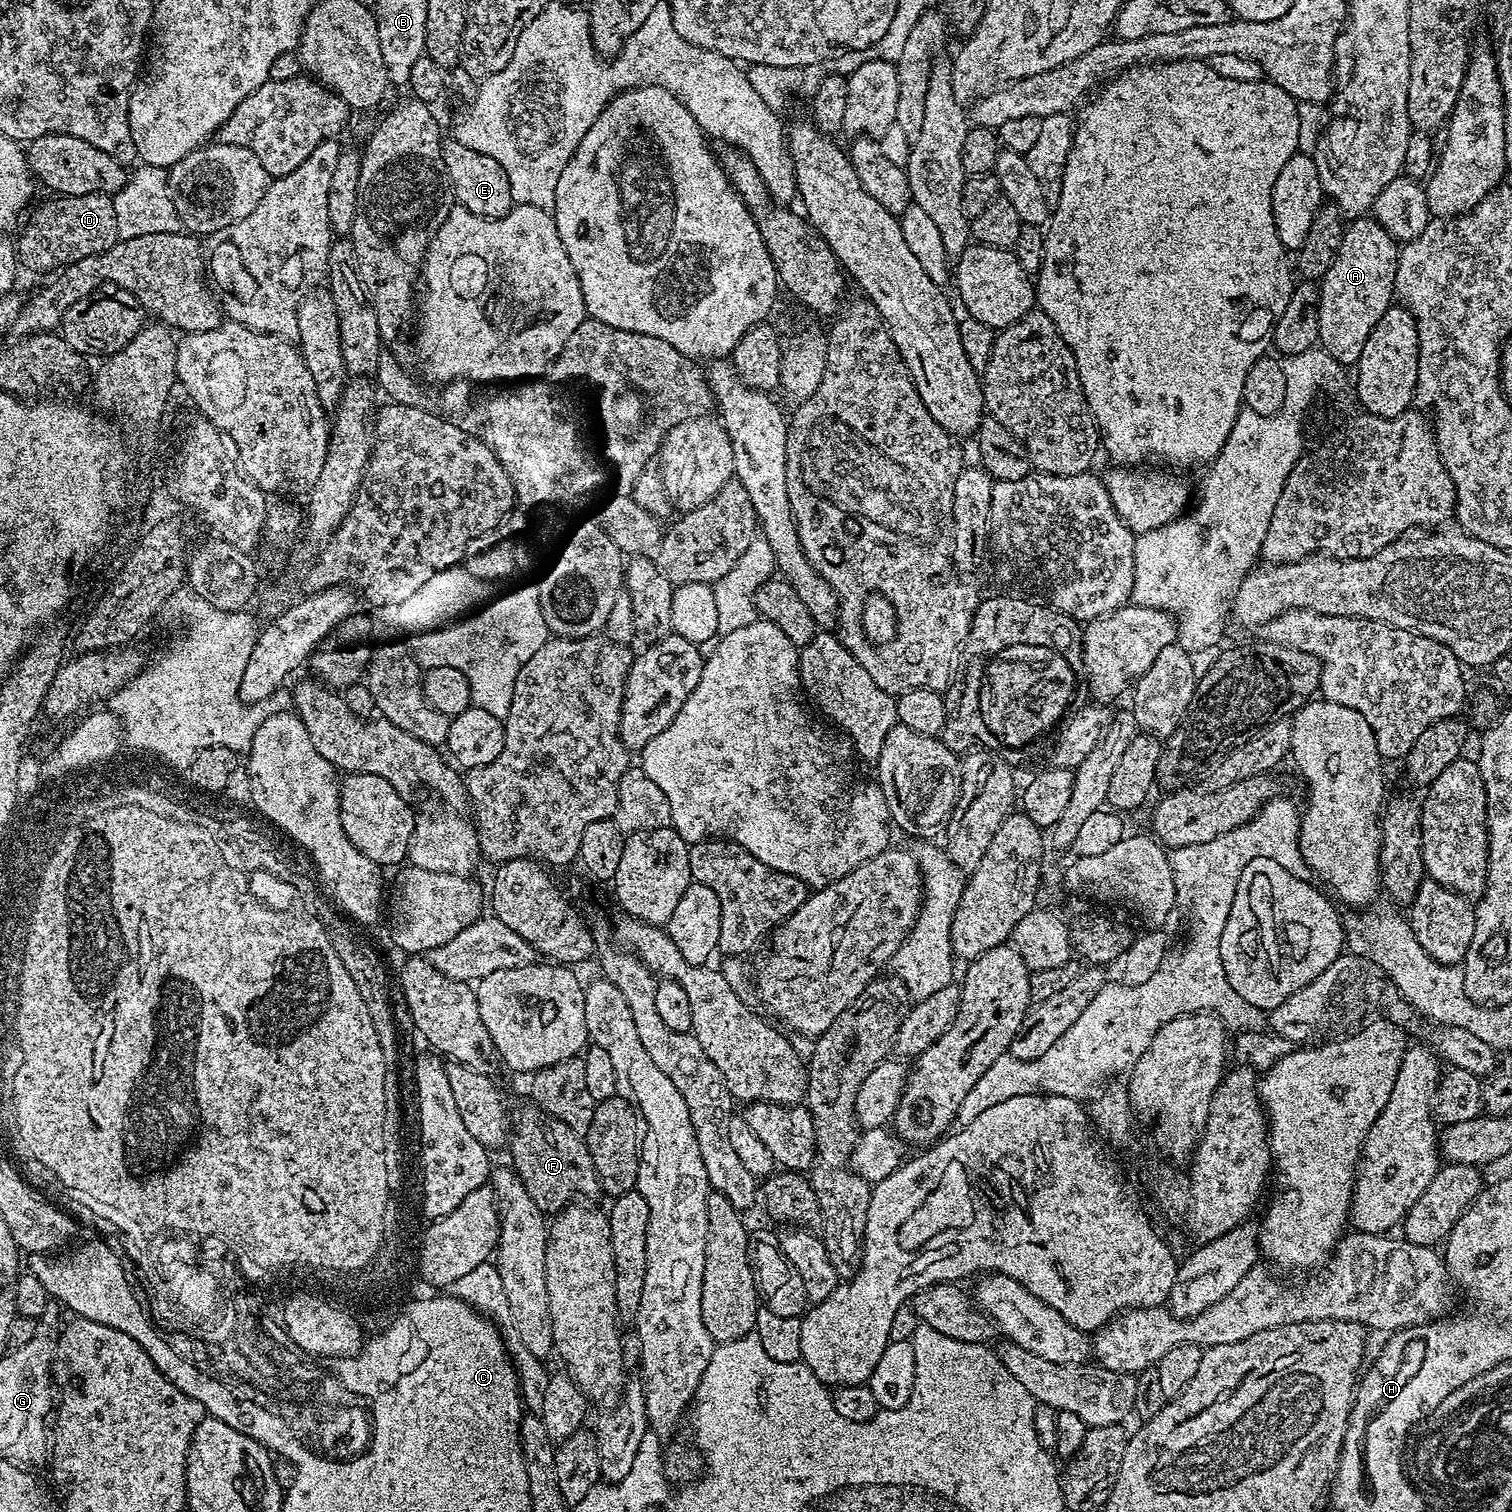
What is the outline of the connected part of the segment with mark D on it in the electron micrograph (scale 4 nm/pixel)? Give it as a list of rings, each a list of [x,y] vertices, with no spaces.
[[[99,192],[81,196],[57,195],[48,199],[52,200],[44,200],[40,205],[37,203],[27,213],[26,223],[19,229],[20,237],[14,240],[16,255],[23,267],[25,264],[36,272],[43,268],[60,270],[73,264],[75,260],[110,250],[120,239],[111,195]]]

